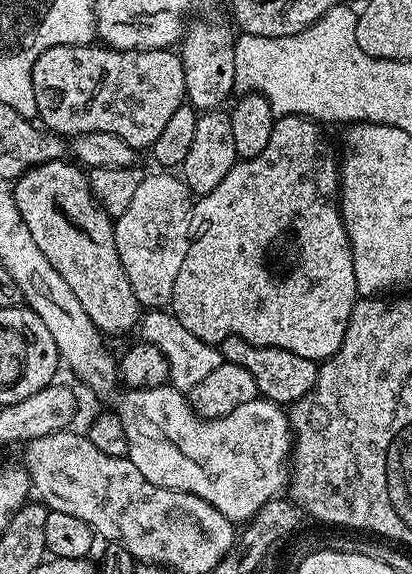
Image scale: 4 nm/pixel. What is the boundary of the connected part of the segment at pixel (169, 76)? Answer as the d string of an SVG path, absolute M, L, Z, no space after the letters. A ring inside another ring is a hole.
M105 44L48 48L32 68L32 87L37 117L45 129L59 136L112 132L138 152L153 147L172 112L186 102L182 60L170 48L111 50Z

